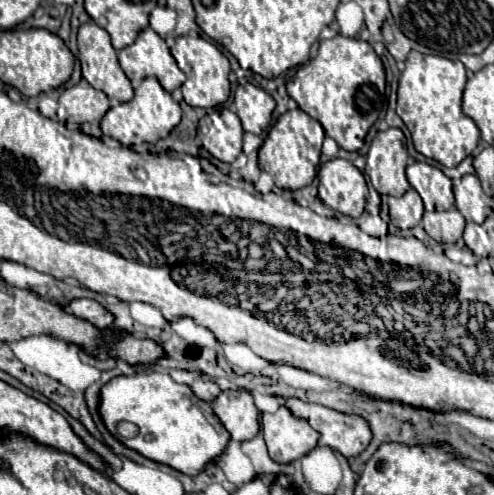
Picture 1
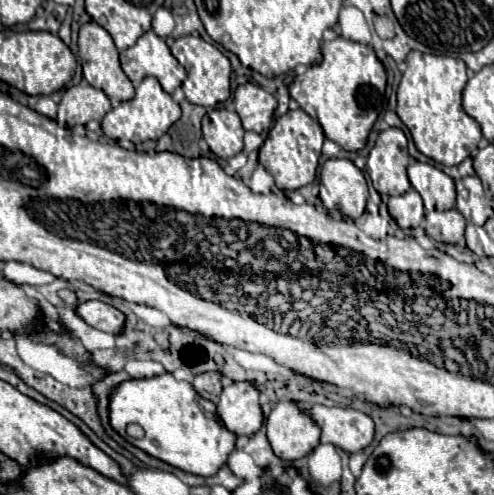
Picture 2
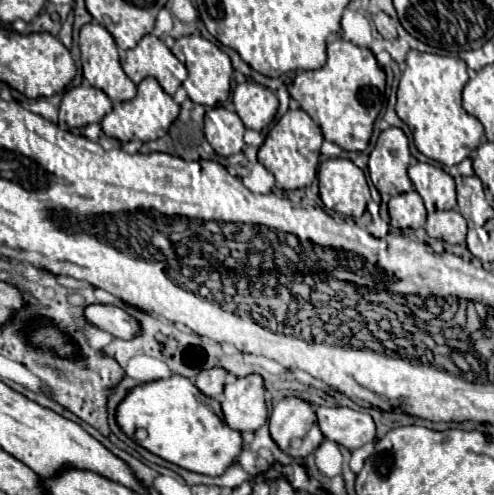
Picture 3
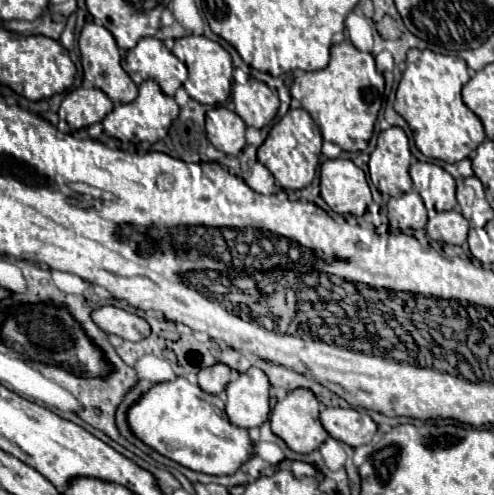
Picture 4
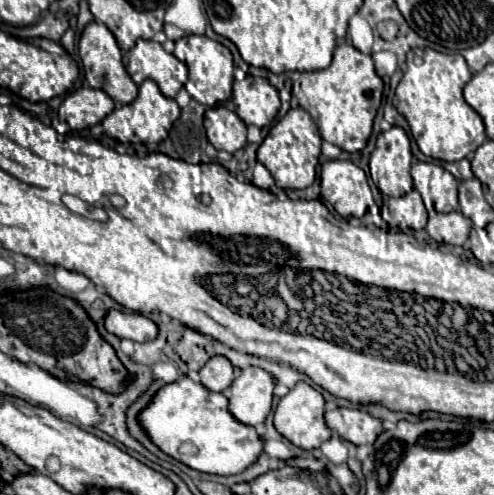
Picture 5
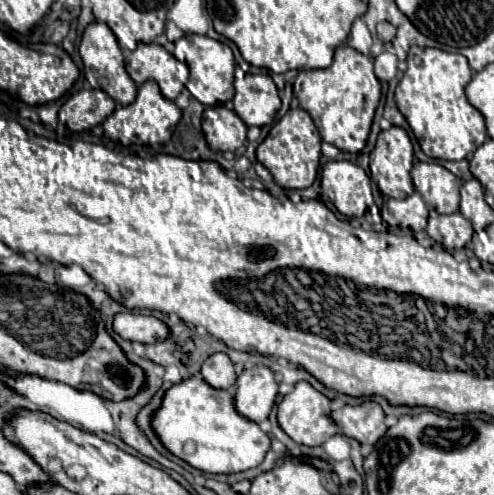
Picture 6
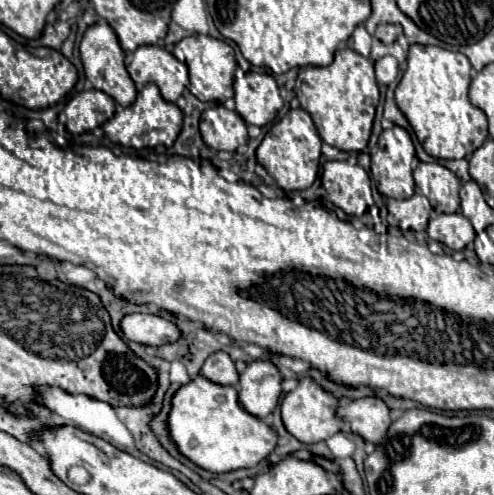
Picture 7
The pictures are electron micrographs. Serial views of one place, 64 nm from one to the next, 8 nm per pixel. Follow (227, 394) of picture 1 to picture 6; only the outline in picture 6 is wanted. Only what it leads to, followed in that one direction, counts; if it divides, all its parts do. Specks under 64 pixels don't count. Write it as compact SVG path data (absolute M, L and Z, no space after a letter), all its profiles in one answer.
M250 366L238 380L234 390L234 402L242 416L252 422L262 422L268 418L278 396L278 382L268 366Z

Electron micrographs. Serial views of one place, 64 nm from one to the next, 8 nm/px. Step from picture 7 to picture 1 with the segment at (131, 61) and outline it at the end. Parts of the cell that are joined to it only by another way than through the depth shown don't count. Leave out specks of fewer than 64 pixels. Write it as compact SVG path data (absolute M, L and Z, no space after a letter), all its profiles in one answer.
M152 28L140 32L134 44L120 50L118 60L134 88L148 76L158 78L166 92L172 92L186 80L166 42Z

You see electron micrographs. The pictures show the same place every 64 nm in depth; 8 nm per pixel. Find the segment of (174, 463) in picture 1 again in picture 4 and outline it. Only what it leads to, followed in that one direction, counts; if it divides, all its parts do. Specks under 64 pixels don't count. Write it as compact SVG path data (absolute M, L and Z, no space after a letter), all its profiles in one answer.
M178 376L172 382L160 382L150 392L146 392L128 410L128 422L130 422L132 432L140 440L144 440L150 448L154 448L162 456L166 456L166 458L170 458L170 460L174 460L174 462L190 468L190 470L204 472L204 474L214 474L214 476L234 474L246 460L252 458L252 452L254 452L254 442L250 440L248 430L238 428L228 420L228 416L224 412L222 398L204 392L198 384L192 384L182 376Z

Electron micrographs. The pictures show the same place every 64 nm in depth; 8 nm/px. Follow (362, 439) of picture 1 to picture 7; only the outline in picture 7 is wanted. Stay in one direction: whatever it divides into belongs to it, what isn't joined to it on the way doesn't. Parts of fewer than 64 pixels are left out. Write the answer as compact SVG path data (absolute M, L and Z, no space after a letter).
M366 396L338 408L338 416L350 424L350 430L360 434L366 442L380 442L390 426L390 410L384 400Z

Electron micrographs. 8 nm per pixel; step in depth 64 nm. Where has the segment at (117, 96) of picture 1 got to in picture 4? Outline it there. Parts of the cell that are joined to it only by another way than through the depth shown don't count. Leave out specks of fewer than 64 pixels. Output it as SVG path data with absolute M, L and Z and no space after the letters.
M88 22L82 28L80 34L80 60L82 60L82 68L84 68L84 78L88 82L92 82L96 88L100 88L102 92L106 92L114 102L132 102L138 96L138 86L130 80L130 76L124 72L122 64L120 64L120 50L116 46L114 36L100 24Z

